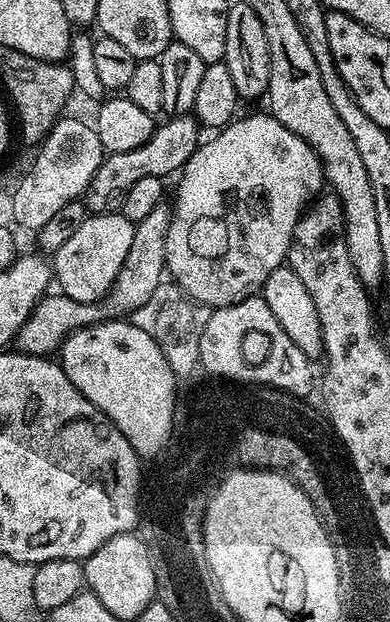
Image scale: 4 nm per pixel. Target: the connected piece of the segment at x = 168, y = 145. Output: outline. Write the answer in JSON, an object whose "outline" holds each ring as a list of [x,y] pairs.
{"outline":[[[177,114],[168,117],[167,122],[160,121],[156,125],[153,136],[141,144],[141,148],[133,148],[133,152],[117,152],[107,154],[103,163],[97,168],[93,180],[87,185],[85,203],[91,214],[114,214],[122,207],[125,192],[137,184],[145,176],[157,176],[166,179],[167,174],[174,175],[182,171],[183,165],[193,156],[193,152],[201,145],[201,127],[191,114]]]}

